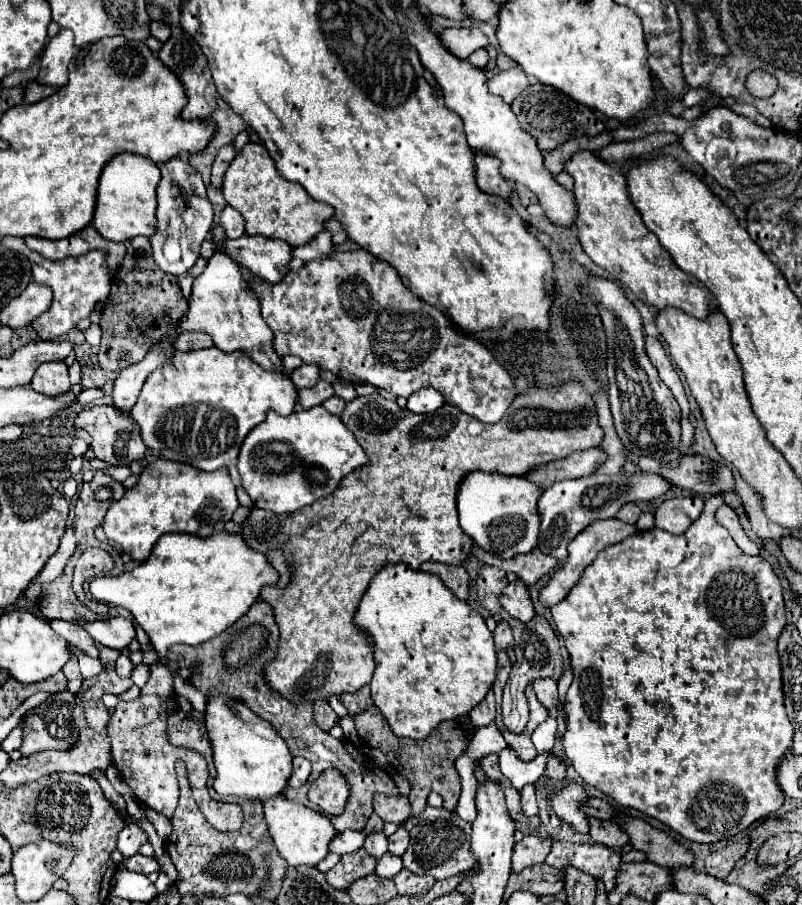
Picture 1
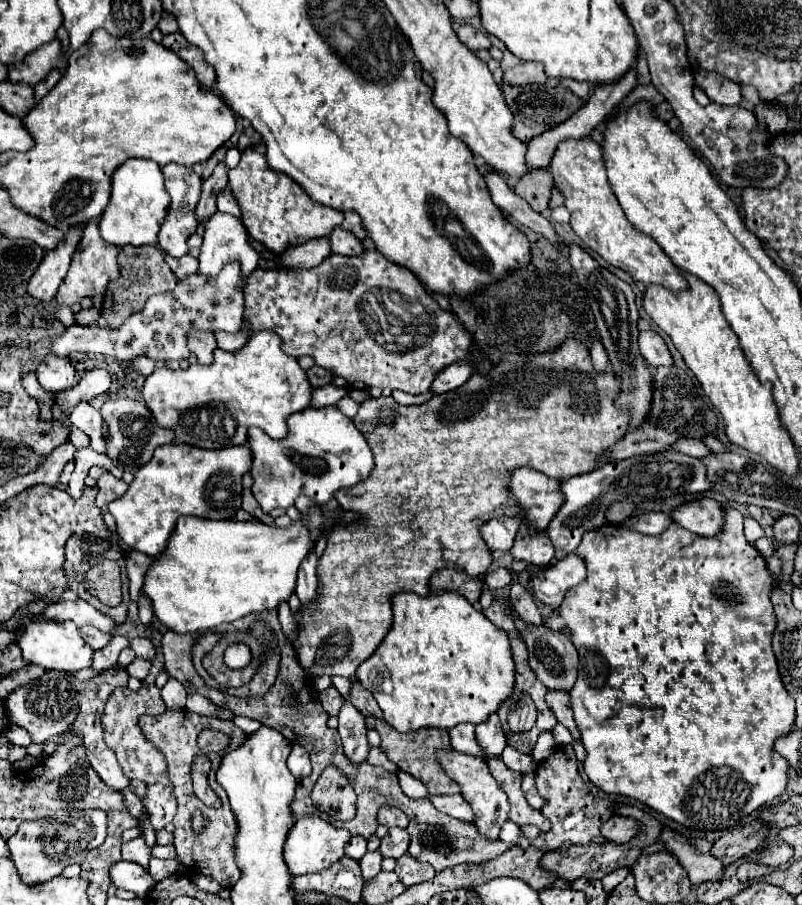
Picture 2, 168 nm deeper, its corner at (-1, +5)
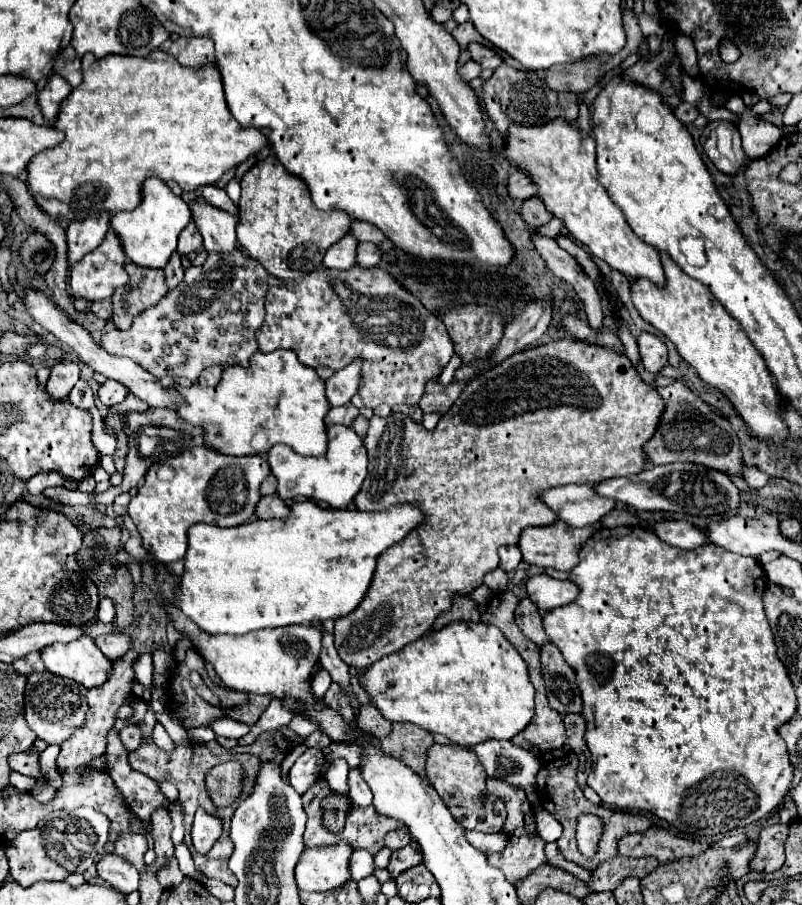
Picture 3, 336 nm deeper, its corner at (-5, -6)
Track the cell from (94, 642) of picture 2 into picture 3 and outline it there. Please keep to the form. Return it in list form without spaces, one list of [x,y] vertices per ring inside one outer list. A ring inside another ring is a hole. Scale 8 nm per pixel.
[[[116,631],[116,633],[104,633],[100,637],[96,637],[96,645],[100,647],[100,651],[108,657],[108,659],[118,659],[122,657],[128,649],[130,649],[130,635]]]

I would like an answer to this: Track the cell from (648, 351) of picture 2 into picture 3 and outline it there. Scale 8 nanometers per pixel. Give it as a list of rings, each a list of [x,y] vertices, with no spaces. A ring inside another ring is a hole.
[[[642,331],[638,335],[638,349],[640,349],[640,357],[642,357],[642,363],[644,363],[646,371],[658,373],[668,365],[666,345],[656,335]]]

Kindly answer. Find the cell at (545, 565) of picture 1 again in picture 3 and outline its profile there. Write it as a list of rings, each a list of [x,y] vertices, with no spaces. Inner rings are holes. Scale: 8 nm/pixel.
[[[560,519],[546,527],[526,527],[520,533],[518,547],[526,563],[544,569],[554,567],[558,571],[570,571],[578,565],[578,551],[596,527],[598,525],[570,529],[570,525]]]

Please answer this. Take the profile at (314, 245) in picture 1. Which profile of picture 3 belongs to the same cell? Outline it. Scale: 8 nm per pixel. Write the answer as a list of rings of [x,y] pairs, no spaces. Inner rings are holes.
[[[360,243],[358,245],[358,255],[356,255],[356,263],[362,267],[374,267],[378,265],[382,257],[382,251],[378,249],[378,245],[374,243]]]

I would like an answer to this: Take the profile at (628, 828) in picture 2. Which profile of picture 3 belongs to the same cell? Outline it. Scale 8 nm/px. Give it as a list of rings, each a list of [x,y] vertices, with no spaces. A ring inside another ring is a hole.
[[[650,827],[648,831],[628,835],[618,843],[618,853],[624,857],[656,857],[660,863],[696,857],[708,849],[710,843],[706,841],[682,839],[660,827]]]

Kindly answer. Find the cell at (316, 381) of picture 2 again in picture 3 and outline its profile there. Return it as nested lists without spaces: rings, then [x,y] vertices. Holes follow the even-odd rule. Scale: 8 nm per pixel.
[[[352,361],[350,365],[346,365],[346,369],[336,371],[326,381],[326,397],[332,403],[332,407],[350,403],[350,399],[358,393],[360,369],[362,369],[362,361]]]

